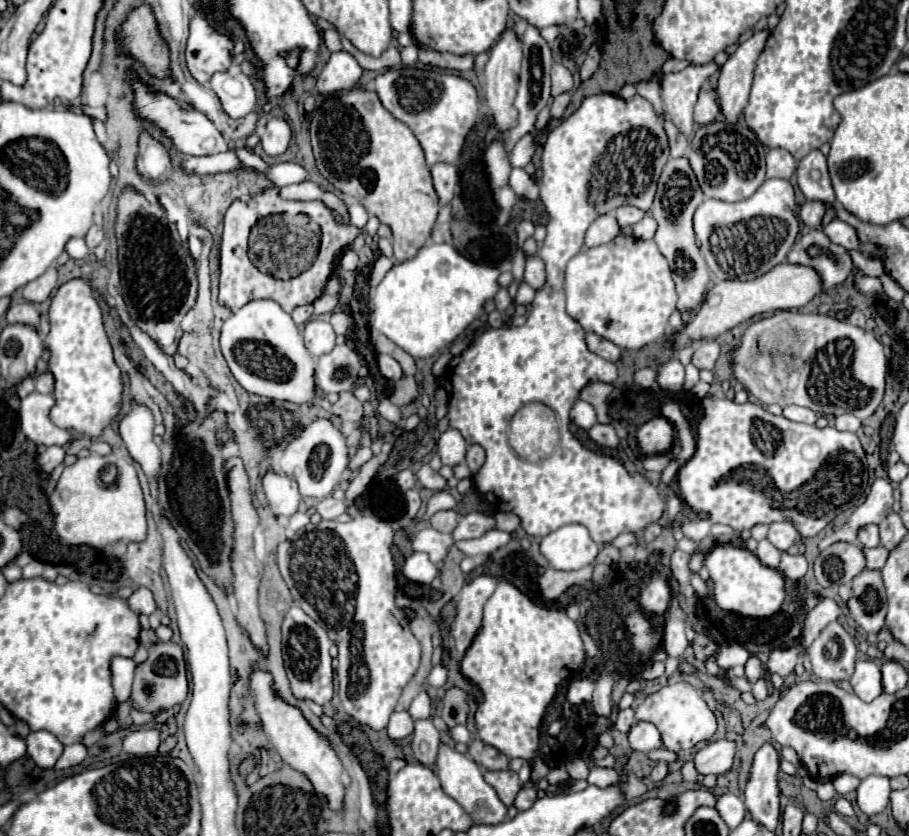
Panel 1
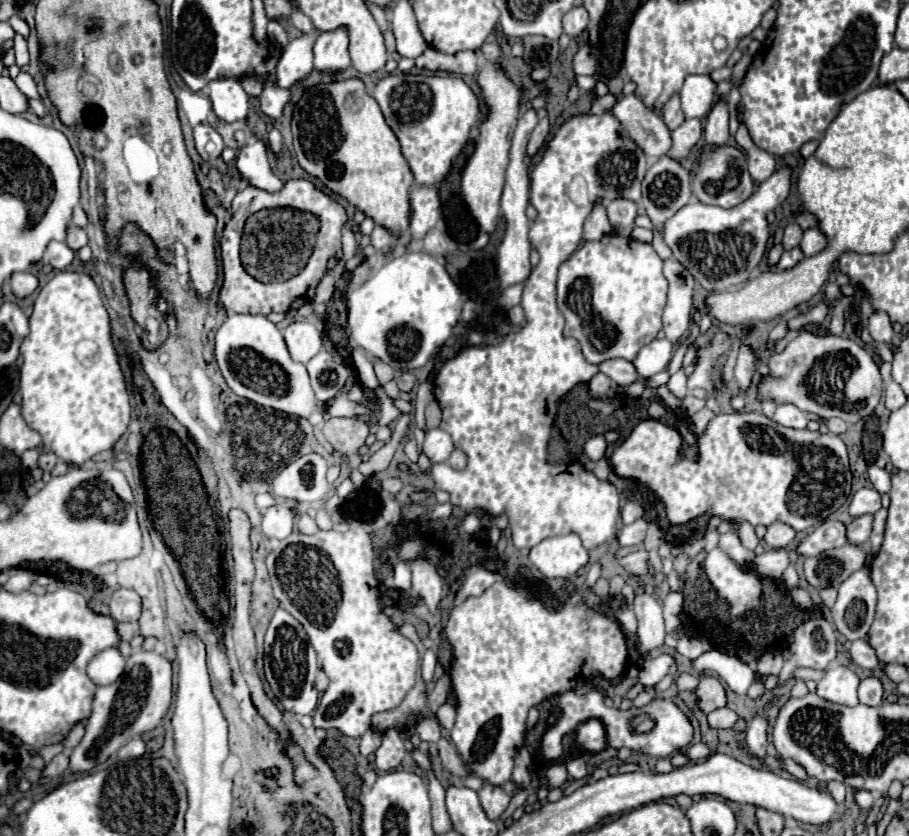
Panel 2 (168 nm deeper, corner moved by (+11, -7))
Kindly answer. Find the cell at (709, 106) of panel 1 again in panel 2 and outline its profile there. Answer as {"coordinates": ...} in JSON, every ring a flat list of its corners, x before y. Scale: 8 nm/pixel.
{"coordinates":[[689,118,689,120,685,120,677,130,671,132,673,146,671,146,671,150,669,150,667,156,675,158,675,160,681,160,681,158,689,156,691,148,701,140,701,136,703,136,701,120,699,120,699,118]]}

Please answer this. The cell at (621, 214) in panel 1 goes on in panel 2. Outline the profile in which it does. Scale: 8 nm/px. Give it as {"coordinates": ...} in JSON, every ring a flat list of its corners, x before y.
{"coordinates":[[623,198,605,202,605,210,613,228,631,228,637,218,637,204]]}

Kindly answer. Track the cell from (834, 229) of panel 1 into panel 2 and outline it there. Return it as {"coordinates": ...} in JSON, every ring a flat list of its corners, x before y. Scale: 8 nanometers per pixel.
{"coordinates":[[811,228,811,230,805,230,805,234,803,234,801,250,805,252,805,256,815,256,815,254,823,252,827,248,827,244,829,244,827,236,823,236,823,232,819,228]]}

